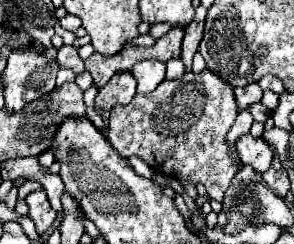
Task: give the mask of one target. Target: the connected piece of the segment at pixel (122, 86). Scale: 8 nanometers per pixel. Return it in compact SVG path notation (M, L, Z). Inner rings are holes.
M130 73L114 75L104 87L100 87L96 95L96 107L112 109L114 105L126 105L132 101L136 93L136 81Z

